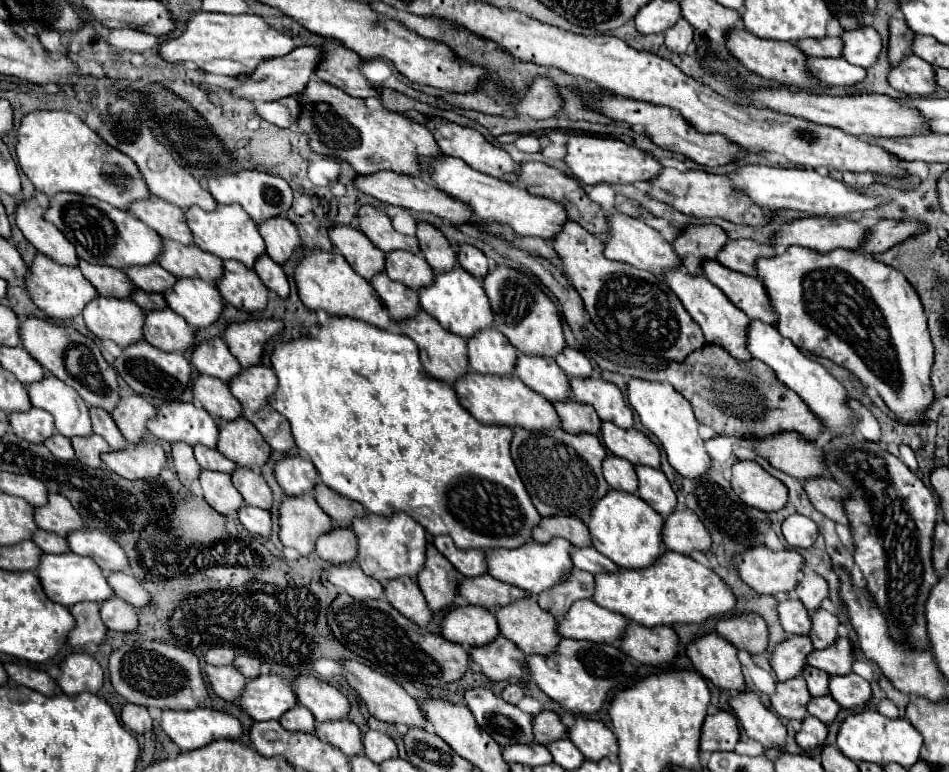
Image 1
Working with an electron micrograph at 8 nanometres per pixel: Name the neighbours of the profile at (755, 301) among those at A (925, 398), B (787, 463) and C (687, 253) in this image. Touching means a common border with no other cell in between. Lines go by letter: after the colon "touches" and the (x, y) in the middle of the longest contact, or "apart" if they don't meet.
A: touches (768, 297)
B: apart
C: touches (703, 261)

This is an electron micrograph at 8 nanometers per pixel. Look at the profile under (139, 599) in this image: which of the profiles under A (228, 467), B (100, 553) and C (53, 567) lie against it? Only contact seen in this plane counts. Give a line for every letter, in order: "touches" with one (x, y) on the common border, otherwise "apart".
A: apart
B: touches (119, 571)
C: touches (110, 585)

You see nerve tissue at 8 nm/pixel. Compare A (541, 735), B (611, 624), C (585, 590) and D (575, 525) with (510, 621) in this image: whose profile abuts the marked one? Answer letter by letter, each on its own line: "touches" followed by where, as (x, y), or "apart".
A: apart
B: touches (557, 629)
C: touches (544, 610)
D: apart

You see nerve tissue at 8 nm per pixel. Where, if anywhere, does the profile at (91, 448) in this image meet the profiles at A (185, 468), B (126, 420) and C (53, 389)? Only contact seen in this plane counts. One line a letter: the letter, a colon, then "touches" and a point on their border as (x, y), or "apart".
A: apart
B: apart
C: touches (82, 436)

